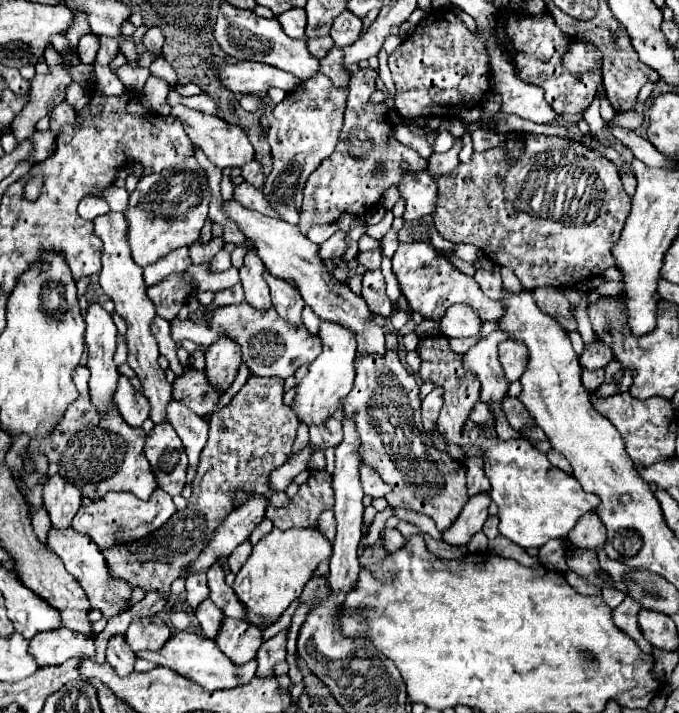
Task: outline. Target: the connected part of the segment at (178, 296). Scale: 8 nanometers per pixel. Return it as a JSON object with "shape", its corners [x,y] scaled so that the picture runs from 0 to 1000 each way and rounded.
{"shape":[[[253,381],[239,396],[218,404],[218,415],[230,426],[230,440],[253,452],[262,435],[271,429],[274,415],[283,412],[283,387],[277,381]]]}

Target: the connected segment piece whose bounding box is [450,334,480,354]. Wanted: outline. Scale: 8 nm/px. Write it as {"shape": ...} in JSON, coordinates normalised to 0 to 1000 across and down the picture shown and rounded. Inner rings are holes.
{"shape":[[[707,468],[704,471],[695,471],[695,474],[663,474],[663,488],[675,496],[683,496],[692,485],[698,485],[701,480],[707,477]]]}

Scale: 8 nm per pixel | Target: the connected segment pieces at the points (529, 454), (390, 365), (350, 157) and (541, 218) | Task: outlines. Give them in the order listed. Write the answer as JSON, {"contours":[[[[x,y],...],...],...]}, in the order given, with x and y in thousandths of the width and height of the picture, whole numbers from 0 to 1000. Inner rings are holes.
{"contours":[[[[775,614],[745,620],[713,617],[713,662],[722,670],[722,696],[733,707],[736,749],[769,769],[801,766],[813,755],[834,755],[857,721],[875,718],[884,707],[878,693],[866,693],[842,665],[813,654]]],[[[548,440],[548,449],[566,460],[568,494],[524,499],[521,544],[507,561],[504,575],[510,575],[513,564],[513,583],[530,603],[530,645],[548,648],[566,676],[577,682],[577,690],[568,696],[571,707],[627,721],[642,732],[642,741],[654,746],[672,732],[689,704],[683,648],[666,645],[660,634],[639,628],[619,592],[619,541],[586,502],[586,471],[568,460],[563,440]]],[[[542,95],[542,98],[527,98],[518,104],[515,109],[515,135],[513,135],[513,149],[510,149],[510,160],[507,160],[507,177],[504,177],[504,185],[501,185],[501,196],[498,196],[498,205],[492,210],[492,216],[486,222],[480,222],[454,250],[451,255],[451,264],[448,264],[448,286],[445,286],[445,300],[442,300],[442,311],[439,311],[439,320],[448,323],[448,328],[454,328],[454,323],[465,314],[486,314],[486,311],[495,311],[507,297],[510,300],[518,300],[518,303],[536,303],[542,295],[548,295],[560,281],[563,281],[563,272],[566,272],[566,264],[571,264],[571,258],[589,258],[592,255],[592,247],[598,244],[592,238],[592,230],[601,230],[601,238],[610,238],[610,241],[622,241],[627,238],[630,227],[610,210],[610,208],[601,208],[595,202],[589,202],[580,188],[577,188],[577,174],[571,171],[568,160],[571,160],[571,149],[568,146],[548,146],[545,143],[545,135],[548,129],[554,126],[554,98]],[[551,230],[566,230],[568,241],[566,241],[566,250],[548,250],[545,238],[551,236]]],[[[778,188],[772,194],[772,199],[775,199],[775,213],[760,227],[751,227],[751,224],[742,222],[742,210],[739,210],[739,202],[736,202],[736,205],[722,208],[710,216],[698,216],[689,230],[677,230],[660,247],[651,247],[651,250],[642,252],[642,258],[645,258],[645,286],[642,286],[642,295],[639,295],[636,306],[639,306],[645,328],[654,331],[663,339],[683,339],[683,342],[701,345],[704,351],[713,351],[716,359],[725,367],[733,367],[736,373],[754,376],[757,384],[763,384],[763,393],[769,396],[769,401],[775,407],[786,407],[786,404],[795,404],[795,401],[822,401],[822,404],[851,401],[860,393],[869,393],[875,387],[890,384],[892,376],[907,373],[907,365],[901,359],[901,345],[913,334],[919,311],[922,311],[922,306],[928,300],[928,289],[931,289],[928,275],[916,264],[910,233],[904,227],[898,227],[895,222],[890,222],[881,210],[872,210],[872,208],[854,202],[854,199],[845,199],[845,196],[834,196],[834,194],[822,194],[822,191],[810,194],[810,191],[798,191],[798,188]]]]}

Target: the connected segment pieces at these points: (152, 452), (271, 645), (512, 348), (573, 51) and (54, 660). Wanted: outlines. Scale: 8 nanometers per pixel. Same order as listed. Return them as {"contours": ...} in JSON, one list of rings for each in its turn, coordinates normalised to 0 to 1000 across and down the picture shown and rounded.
{"contours":[[[[250,592],[230,595],[215,612],[212,637],[230,665],[230,676],[250,696],[259,696],[274,682],[277,640]]],[[[406,889],[404,895],[386,900],[377,926],[380,926],[380,940],[377,940],[380,951],[404,948],[404,934],[421,926],[421,889]]],[[[757,477],[736,480],[733,502],[736,502],[739,519],[742,519],[742,527],[748,530],[748,536],[763,533],[775,513],[775,488]]],[[[842,59],[828,81],[831,98],[842,104],[860,104],[866,98],[884,98],[887,76],[866,59]]],[[[100,881],[59,886],[44,898],[44,917],[56,934],[85,934],[103,923],[138,923],[138,892],[118,889]]]]}

